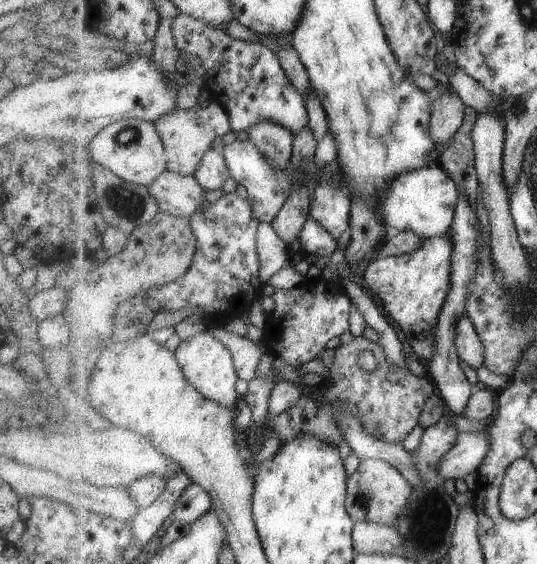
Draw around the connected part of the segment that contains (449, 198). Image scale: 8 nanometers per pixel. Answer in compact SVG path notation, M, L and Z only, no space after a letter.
M440 164L430 165L429 167L424 167L422 170L413 169L407 173L401 173L400 176L391 181L388 188L381 193L380 200L377 201L377 211L381 214L386 227L392 230L392 232L412 231L423 236L425 239L441 237L448 231L451 231L460 193L461 190L456 181L453 180Z

